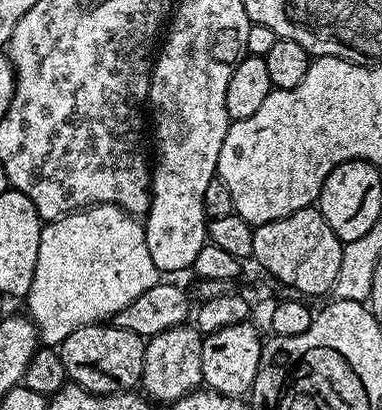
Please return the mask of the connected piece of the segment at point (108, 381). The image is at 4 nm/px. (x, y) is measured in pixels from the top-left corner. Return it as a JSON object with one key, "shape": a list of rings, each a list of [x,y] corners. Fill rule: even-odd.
{"shape":[[[97,323],[78,327],[58,346],[58,352],[71,384],[81,385],[91,393],[123,393],[140,385],[145,344],[145,338],[134,335],[134,331],[122,331],[122,327],[111,323]]]}

